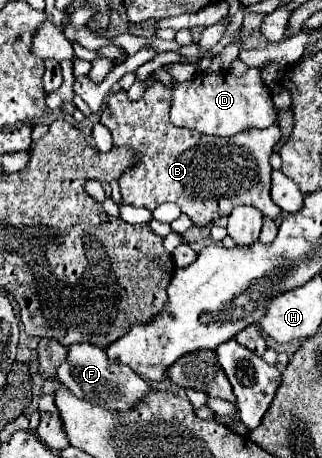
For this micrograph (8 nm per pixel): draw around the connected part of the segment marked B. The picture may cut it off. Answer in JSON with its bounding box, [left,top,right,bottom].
[100,81,280,227]

